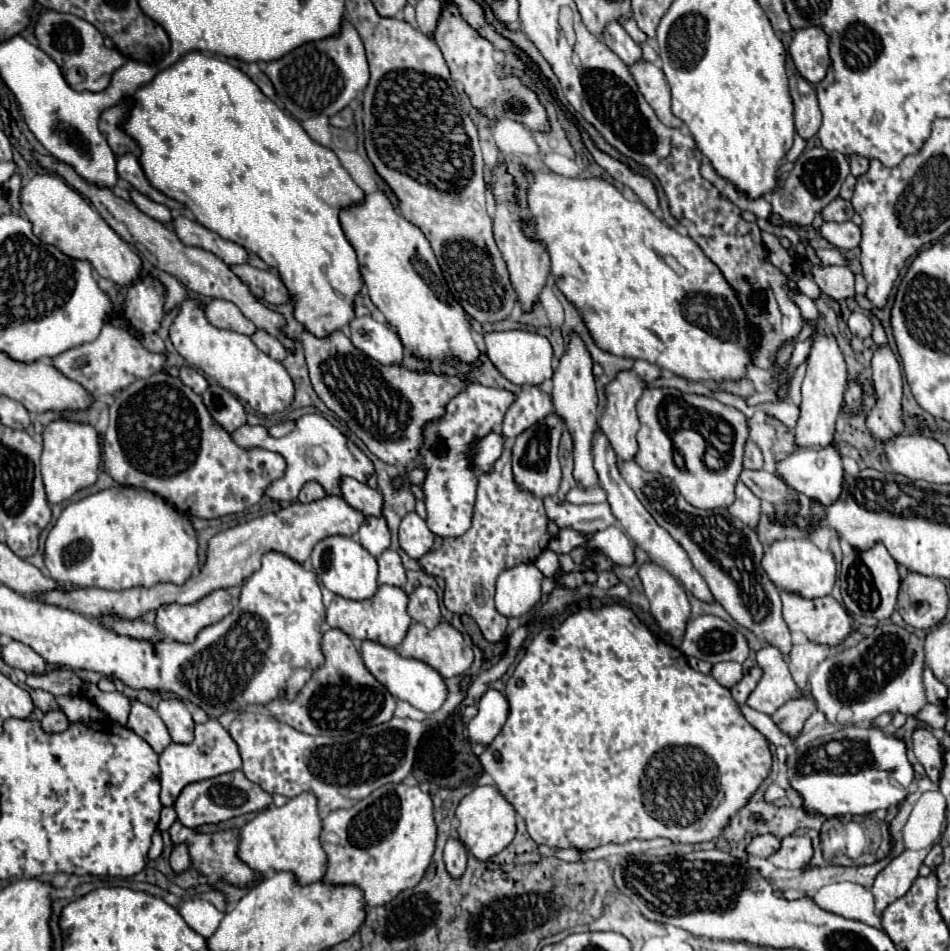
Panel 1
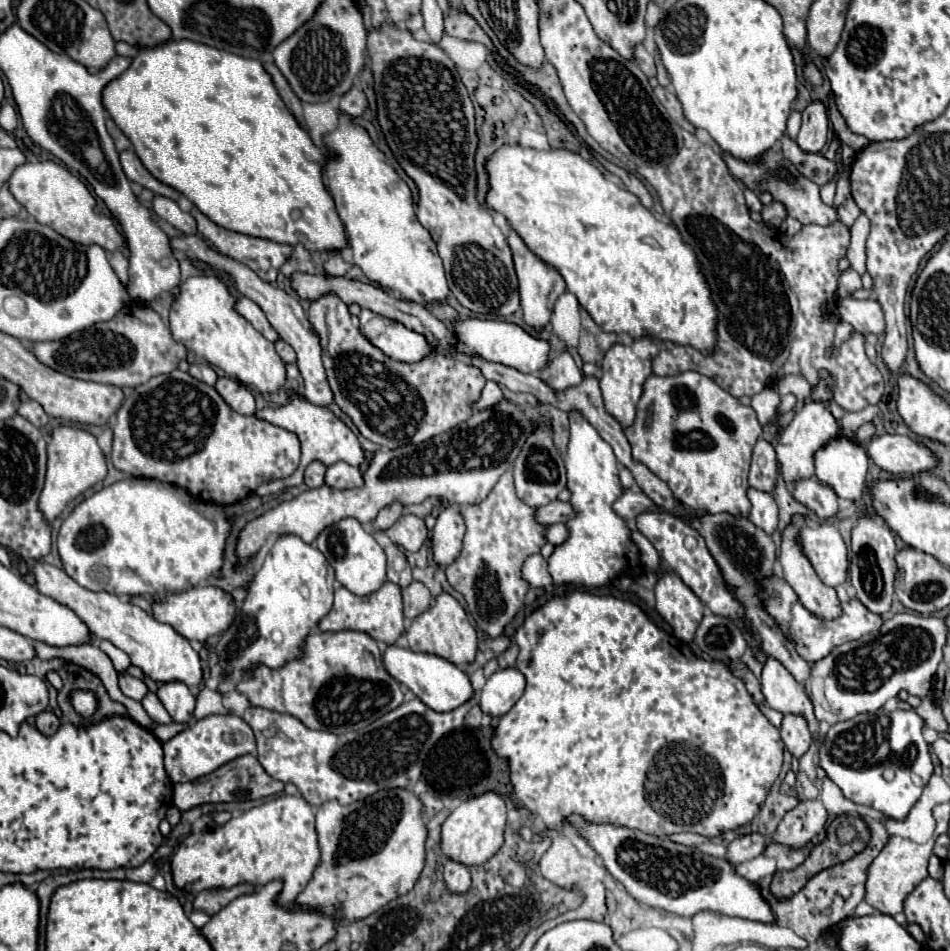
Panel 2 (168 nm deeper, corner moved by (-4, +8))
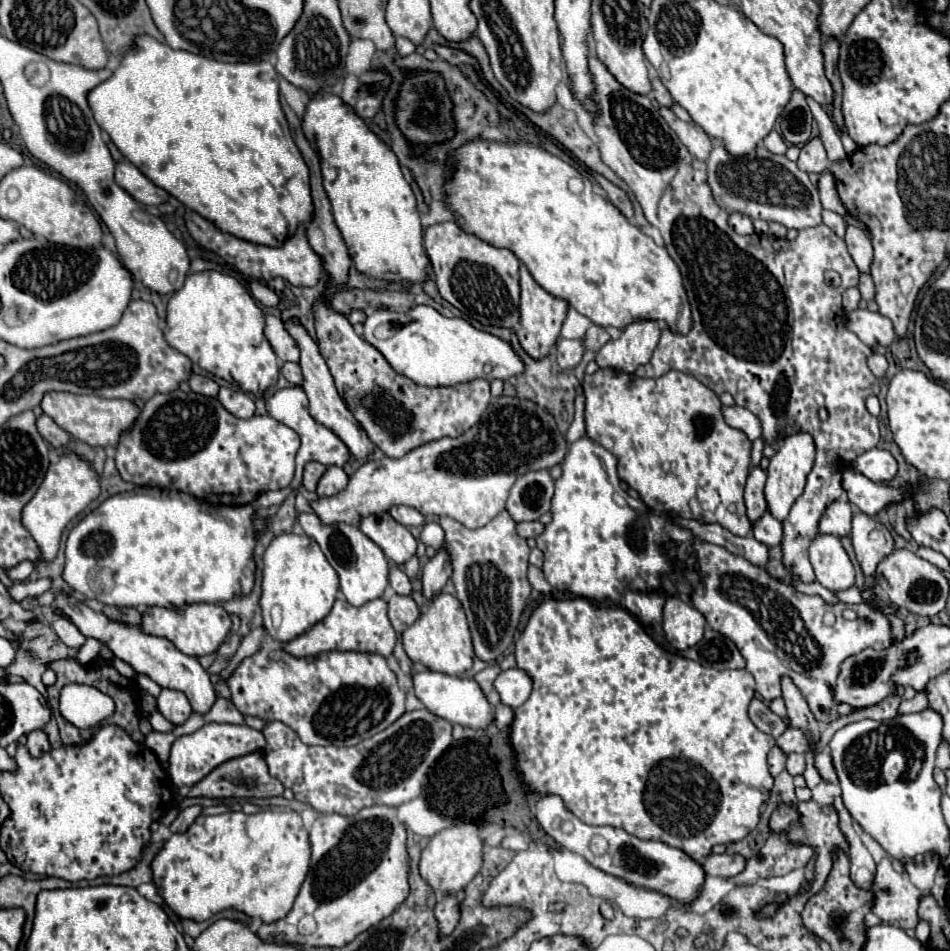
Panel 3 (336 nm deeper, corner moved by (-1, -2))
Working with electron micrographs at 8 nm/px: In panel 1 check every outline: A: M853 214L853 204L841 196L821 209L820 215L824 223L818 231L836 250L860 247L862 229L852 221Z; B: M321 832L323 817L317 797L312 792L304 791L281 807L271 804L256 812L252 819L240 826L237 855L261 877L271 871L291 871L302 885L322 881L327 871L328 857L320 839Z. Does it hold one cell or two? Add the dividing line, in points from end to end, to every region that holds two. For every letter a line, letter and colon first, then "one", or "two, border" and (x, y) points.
A: two, border (851, 220), (837, 222), (824, 222)
B: one

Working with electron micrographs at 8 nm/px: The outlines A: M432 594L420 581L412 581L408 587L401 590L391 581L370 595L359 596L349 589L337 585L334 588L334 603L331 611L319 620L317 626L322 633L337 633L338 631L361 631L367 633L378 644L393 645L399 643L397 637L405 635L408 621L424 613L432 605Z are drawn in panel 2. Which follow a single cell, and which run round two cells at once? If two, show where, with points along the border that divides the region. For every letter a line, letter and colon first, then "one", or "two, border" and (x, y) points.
A: two, border (402, 590), (400, 592), (402, 613), (407, 621)

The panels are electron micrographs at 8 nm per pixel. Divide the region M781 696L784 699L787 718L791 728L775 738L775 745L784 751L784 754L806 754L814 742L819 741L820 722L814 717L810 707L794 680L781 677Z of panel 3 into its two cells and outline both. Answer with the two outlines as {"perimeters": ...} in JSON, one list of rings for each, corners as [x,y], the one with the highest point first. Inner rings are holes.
{"perimeters":[[[[781,677],[781,696],[784,699],[787,718],[790,720],[791,728],[802,729],[811,736],[813,742],[819,741],[820,722],[814,717],[810,707],[794,680]]],[[[786,728],[775,741],[775,745],[778,745],[784,754],[806,754],[814,743],[806,731],[798,728]]]]}

